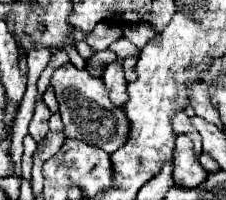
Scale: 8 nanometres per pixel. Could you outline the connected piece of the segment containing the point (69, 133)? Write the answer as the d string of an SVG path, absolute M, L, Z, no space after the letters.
M70 62L54 70L52 74L52 88L56 92L60 104L60 116L64 122L64 136L72 140L82 140L90 146L102 148L104 152L112 154L126 142L128 138L128 122L122 108L116 108L110 98L102 78L90 76L86 70L74 68Z

